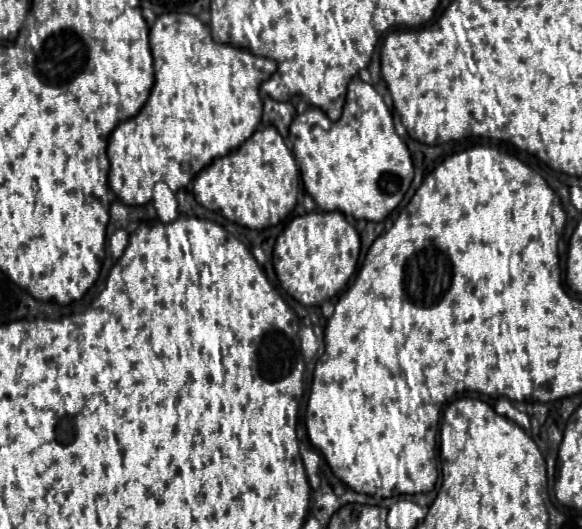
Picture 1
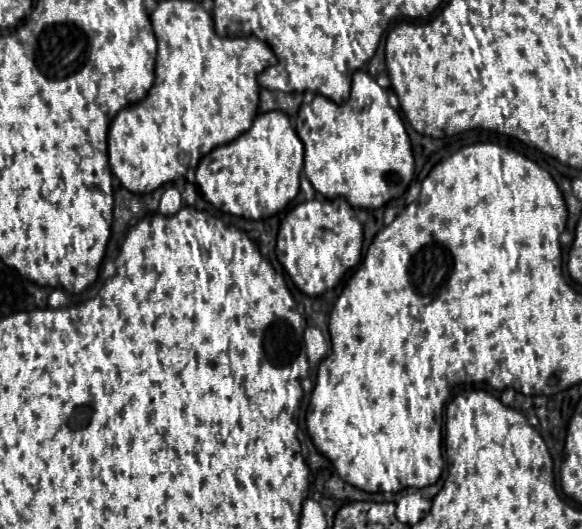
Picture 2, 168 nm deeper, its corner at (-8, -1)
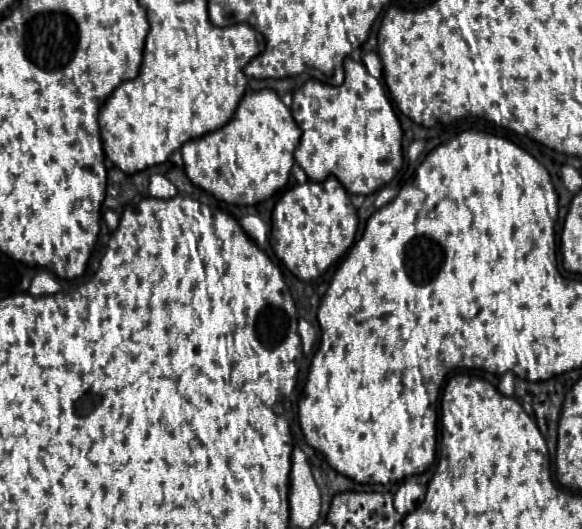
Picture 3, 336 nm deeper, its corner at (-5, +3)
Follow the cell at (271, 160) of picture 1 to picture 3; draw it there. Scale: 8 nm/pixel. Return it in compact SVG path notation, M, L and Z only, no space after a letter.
M263 89L257 93L245 93L241 99L233 119L215 133L207 133L205 137L187 141L181 149L185 161L185 173L193 185L209 191L217 199L231 205L257 205L275 193L279 193L291 175L291 167L295 163L293 153L299 145L301 131L291 117L291 111L283 105L279 95L273 89Z

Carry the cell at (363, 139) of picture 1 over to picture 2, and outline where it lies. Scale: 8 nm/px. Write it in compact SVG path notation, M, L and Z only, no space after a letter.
M362 69L354 71L354 75L352 75L352 95L348 97L348 101L334 103L332 99L326 99L324 95L316 95L312 103L302 105L300 111L298 111L298 117L296 117L296 133L298 133L298 137L304 143L304 175L314 185L314 189L318 193L322 193L324 197L338 197L338 195L342 195L342 197L346 197L346 201L352 207L382 207L386 201L400 197L406 191L406 187L412 181L412 177L414 177L414 157L412 157L412 147L410 147L410 139L408 139L406 129L404 129L404 123L402 123L400 115L388 105L386 91L366 71L362 71Z

